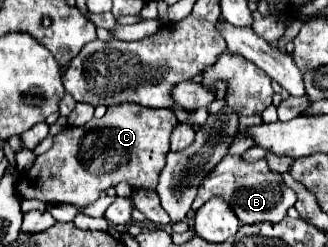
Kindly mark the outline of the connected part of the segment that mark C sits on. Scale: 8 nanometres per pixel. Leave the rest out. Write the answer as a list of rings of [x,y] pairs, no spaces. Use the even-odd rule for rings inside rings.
[[[120,103],[108,107],[102,119],[90,119],[84,127],[66,127],[62,133],[56,135],[52,147],[36,157],[32,169],[20,175],[16,183],[16,191],[20,197],[40,199],[44,203],[70,203],[78,207],[86,207],[94,203],[102,191],[108,187],[118,185],[120,181],[130,183],[132,189],[156,189],[158,175],[162,165],[166,163],[166,153],[170,149],[170,133],[176,127],[176,117],[172,111],[166,109],[148,109],[138,107],[134,103]]]

